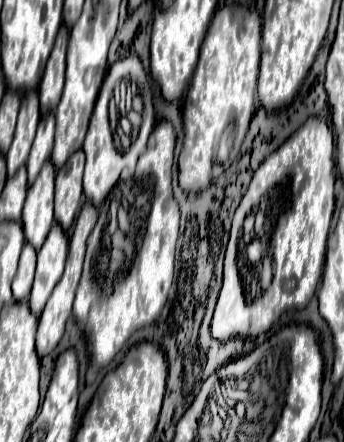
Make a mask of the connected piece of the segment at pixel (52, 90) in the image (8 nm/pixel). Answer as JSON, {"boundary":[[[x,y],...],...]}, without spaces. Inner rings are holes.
{"boundary":[[[61,24],[55,46],[51,50],[51,56],[47,60],[41,84],[39,84],[39,100],[41,100],[41,112],[53,112],[59,104],[61,92],[63,92],[63,80],[65,80],[65,50],[69,40],[69,28]]]}

